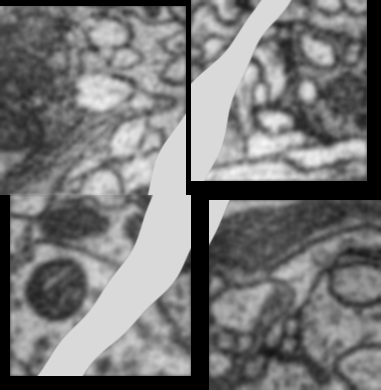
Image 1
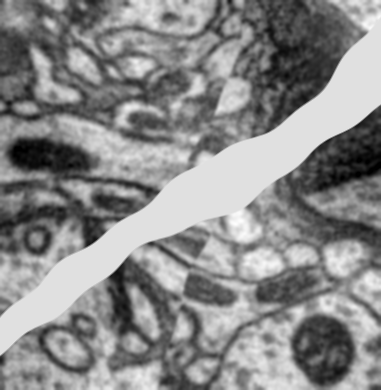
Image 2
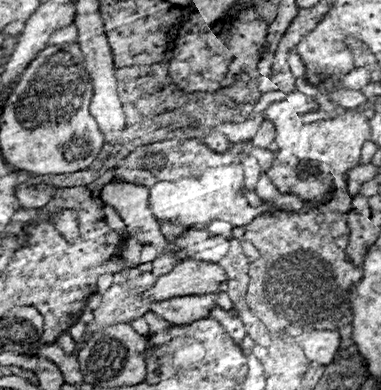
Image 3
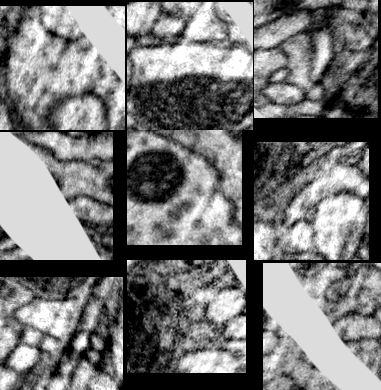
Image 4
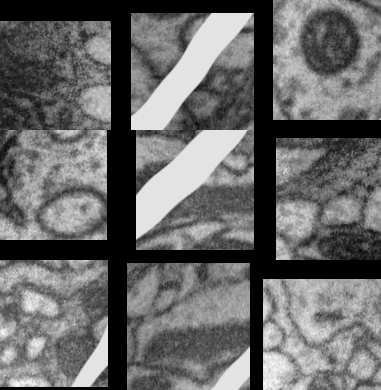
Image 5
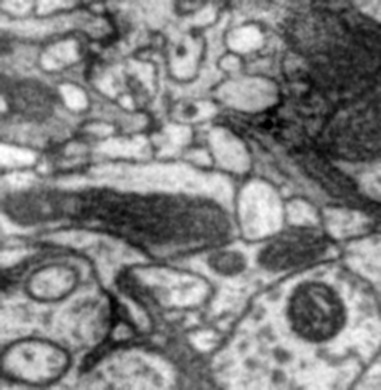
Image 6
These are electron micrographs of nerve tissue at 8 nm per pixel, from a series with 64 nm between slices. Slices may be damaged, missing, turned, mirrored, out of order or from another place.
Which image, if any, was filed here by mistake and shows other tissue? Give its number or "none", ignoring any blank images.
3

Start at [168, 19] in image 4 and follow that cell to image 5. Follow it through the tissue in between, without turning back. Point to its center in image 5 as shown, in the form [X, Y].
[168, 296]

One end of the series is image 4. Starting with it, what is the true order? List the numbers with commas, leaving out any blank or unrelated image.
4, 1, 6, 5, 2

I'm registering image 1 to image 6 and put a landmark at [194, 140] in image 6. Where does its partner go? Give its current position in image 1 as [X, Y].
[157, 131]

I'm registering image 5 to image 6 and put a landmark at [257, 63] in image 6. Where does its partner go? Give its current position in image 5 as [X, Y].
[90, 73]

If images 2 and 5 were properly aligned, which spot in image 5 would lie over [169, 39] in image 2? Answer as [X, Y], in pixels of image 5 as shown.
[336, 337]

